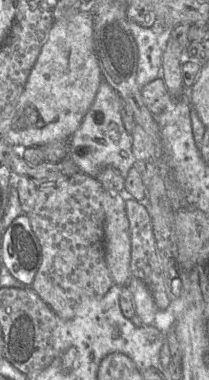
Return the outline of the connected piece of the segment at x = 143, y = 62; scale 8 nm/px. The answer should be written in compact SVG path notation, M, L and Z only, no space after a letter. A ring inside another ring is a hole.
M131 21L129 29L138 49L137 83L142 88L160 76L164 36Z

